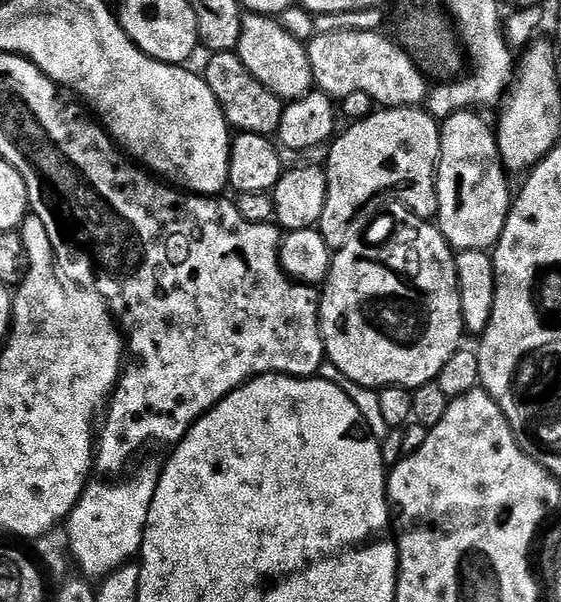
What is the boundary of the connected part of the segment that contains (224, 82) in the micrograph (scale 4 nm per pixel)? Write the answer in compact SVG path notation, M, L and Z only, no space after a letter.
M221 52L208 57L205 77L213 96L219 101L228 127L232 131L245 134L278 135L279 125L283 119L284 101L278 98L265 84L261 84L247 71L238 53Z

